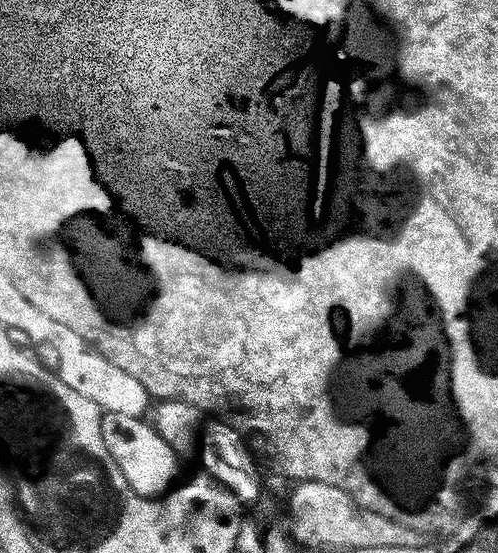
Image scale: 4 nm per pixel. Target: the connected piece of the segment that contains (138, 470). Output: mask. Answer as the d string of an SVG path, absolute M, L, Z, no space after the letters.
M103 413L100 432L100 441L109 452L110 461L120 468L120 472L124 472L124 480L128 480L134 493L142 498L157 499L171 489L175 481L174 469L177 468L179 459L164 436L160 436L145 417Z

